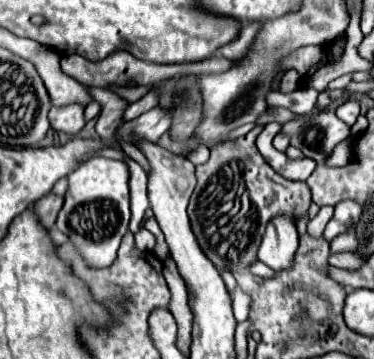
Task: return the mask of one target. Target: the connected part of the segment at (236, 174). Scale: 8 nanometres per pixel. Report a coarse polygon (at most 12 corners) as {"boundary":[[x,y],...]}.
{"boundary":[[246,136],[196,166],[188,214],[218,270],[256,260],[268,220],[312,202]]}

